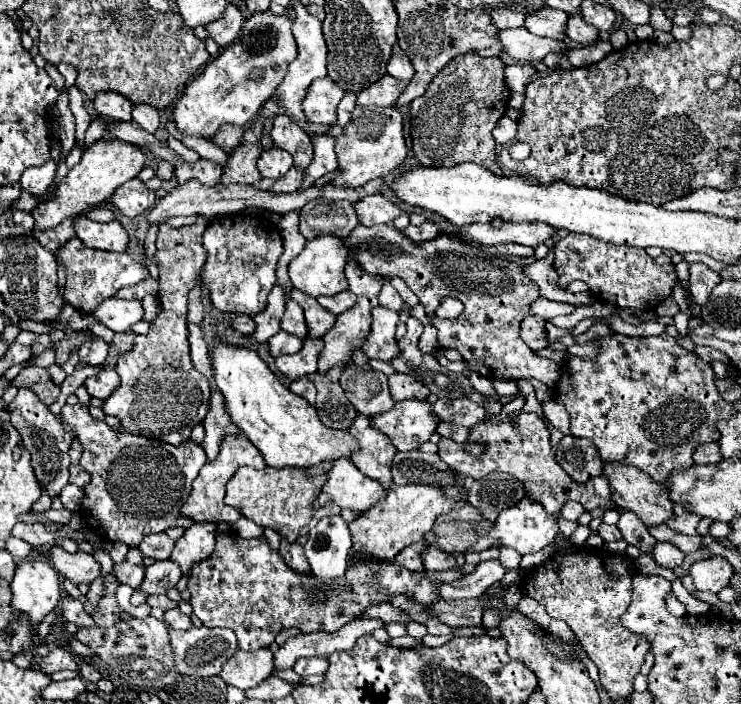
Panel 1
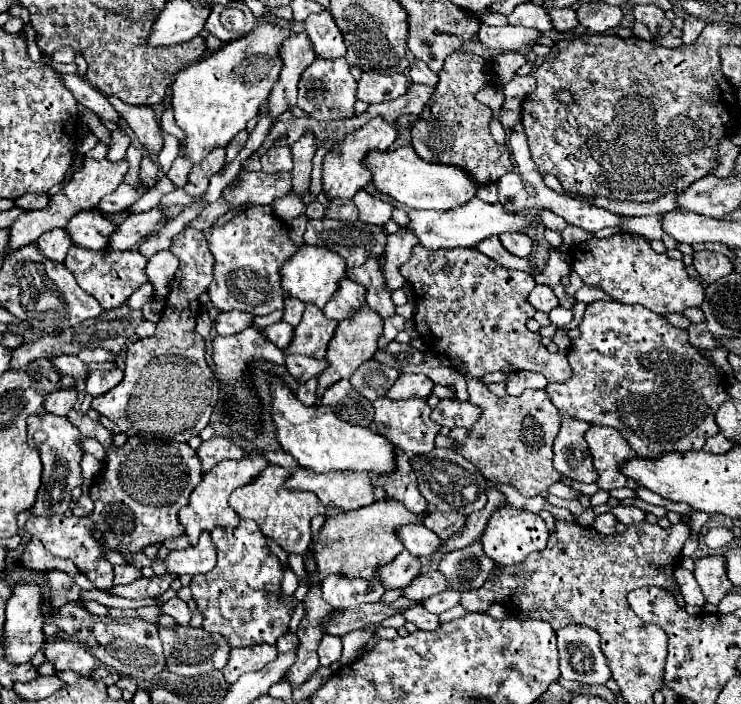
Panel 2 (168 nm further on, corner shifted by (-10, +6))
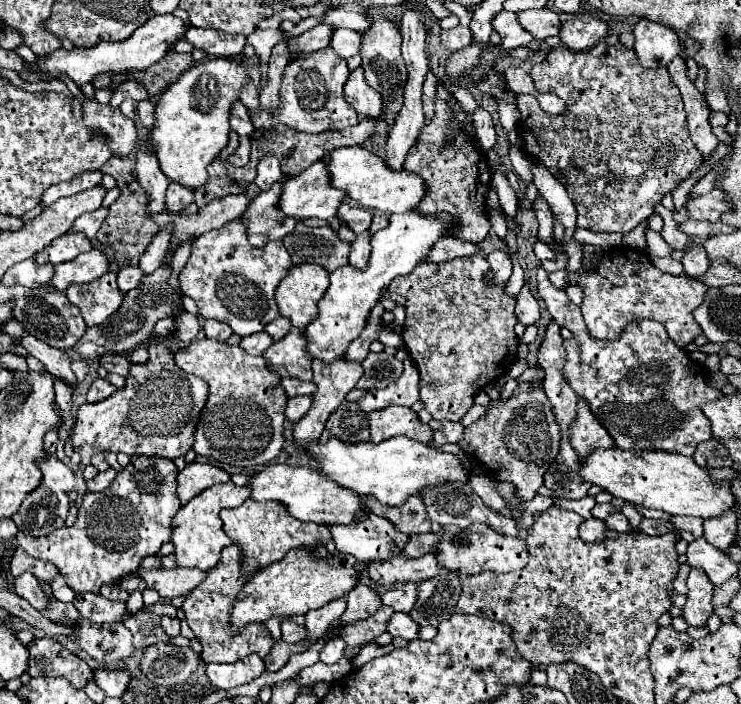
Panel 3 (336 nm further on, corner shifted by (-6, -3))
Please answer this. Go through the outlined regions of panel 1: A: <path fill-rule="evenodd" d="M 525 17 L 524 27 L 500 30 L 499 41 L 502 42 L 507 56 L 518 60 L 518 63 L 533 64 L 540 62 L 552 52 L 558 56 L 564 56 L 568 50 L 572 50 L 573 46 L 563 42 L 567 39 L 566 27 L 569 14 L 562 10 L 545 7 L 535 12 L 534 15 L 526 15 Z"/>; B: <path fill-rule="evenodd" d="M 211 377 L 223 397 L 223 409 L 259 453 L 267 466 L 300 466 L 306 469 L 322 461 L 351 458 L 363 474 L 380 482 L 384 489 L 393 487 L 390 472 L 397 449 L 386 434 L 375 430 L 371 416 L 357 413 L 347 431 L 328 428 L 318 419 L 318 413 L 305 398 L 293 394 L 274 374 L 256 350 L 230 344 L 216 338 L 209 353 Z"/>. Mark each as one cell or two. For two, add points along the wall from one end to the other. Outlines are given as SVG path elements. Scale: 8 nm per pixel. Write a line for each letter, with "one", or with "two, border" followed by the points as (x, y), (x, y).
A: two, border (524, 27), (536, 35), (552, 37), (562, 41)
B: two, border (347, 430), (357, 441), (358, 446), (351, 454), (351, 457)

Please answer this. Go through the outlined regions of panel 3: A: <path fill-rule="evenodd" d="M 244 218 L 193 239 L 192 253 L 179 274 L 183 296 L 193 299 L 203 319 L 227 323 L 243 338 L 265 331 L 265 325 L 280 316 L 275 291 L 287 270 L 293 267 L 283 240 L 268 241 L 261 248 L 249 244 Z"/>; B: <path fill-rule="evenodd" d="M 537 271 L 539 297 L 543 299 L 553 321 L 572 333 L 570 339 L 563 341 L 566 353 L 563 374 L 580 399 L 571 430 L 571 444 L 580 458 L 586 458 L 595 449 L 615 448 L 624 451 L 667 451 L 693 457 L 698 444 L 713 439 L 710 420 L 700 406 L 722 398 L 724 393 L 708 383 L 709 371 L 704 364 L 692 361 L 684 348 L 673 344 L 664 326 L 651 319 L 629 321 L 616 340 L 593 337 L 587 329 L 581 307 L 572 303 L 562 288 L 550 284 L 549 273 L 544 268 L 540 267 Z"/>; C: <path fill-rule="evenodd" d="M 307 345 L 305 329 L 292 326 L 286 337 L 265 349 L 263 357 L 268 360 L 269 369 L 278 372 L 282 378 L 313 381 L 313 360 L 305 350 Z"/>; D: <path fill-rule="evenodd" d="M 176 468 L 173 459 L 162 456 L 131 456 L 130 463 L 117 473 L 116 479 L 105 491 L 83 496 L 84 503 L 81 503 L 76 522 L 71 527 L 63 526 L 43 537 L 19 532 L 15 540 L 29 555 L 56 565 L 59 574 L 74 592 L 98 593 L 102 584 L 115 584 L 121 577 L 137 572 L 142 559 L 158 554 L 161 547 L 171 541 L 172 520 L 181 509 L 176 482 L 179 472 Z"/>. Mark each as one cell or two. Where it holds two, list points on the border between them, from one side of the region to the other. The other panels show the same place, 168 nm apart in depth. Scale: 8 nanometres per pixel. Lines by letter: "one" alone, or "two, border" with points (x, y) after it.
A: one
B: two, border (580, 399), (586, 403), (593, 416), (607, 431), (616, 447)
C: one
D: one

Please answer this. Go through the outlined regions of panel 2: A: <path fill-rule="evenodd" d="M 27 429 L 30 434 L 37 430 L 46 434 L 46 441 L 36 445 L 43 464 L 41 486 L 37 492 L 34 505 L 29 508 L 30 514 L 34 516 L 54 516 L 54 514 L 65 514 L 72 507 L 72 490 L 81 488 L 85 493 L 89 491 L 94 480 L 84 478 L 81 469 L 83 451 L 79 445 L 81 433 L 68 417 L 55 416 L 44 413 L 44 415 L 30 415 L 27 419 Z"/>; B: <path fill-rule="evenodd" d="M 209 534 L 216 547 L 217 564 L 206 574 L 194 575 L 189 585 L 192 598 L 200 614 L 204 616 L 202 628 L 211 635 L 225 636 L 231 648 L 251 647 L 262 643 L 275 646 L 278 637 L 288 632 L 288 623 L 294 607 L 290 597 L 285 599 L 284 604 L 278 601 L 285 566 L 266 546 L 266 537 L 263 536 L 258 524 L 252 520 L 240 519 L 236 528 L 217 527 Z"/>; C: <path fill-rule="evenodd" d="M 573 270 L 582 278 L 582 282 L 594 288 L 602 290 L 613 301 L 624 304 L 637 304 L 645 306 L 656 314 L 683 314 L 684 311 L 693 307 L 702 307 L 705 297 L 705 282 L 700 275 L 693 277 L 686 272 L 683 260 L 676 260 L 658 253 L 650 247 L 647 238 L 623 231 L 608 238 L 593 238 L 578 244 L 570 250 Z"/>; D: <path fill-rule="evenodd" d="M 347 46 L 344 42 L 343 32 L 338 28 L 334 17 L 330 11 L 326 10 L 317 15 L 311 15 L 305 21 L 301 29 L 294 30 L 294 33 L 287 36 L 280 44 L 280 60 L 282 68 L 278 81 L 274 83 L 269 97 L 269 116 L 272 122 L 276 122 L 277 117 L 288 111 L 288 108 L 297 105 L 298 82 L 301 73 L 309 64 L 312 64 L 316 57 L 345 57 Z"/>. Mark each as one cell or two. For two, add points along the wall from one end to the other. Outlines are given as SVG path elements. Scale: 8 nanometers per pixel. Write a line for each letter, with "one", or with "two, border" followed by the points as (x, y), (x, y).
A: one
B: one
C: one
D: two, border (301, 28), (309, 38), (312, 49), (317, 56)

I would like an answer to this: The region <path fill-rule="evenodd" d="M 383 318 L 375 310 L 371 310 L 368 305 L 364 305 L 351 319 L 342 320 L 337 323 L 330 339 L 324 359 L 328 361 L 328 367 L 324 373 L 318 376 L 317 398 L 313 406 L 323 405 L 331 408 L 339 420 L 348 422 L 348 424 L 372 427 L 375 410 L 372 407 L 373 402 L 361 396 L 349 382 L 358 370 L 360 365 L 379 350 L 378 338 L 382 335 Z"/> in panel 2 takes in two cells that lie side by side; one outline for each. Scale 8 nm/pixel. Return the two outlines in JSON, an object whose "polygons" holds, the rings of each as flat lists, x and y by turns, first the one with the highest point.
{"polygons":[[[364,305,351,319,342,320,337,323,330,339,324,359,328,361,328,367,324,373,318,376,317,398,313,406,320,406,324,392,328,388,339,382,339,380,349,379,354,372,358,370,360,365,367,360,371,360,372,356,379,350,378,338,382,335,383,318,375,310,371,310,368,305]],[[349,379,332,384,323,394,321,405,331,408,339,420,348,424,372,427,375,410,373,402,361,396]]]}

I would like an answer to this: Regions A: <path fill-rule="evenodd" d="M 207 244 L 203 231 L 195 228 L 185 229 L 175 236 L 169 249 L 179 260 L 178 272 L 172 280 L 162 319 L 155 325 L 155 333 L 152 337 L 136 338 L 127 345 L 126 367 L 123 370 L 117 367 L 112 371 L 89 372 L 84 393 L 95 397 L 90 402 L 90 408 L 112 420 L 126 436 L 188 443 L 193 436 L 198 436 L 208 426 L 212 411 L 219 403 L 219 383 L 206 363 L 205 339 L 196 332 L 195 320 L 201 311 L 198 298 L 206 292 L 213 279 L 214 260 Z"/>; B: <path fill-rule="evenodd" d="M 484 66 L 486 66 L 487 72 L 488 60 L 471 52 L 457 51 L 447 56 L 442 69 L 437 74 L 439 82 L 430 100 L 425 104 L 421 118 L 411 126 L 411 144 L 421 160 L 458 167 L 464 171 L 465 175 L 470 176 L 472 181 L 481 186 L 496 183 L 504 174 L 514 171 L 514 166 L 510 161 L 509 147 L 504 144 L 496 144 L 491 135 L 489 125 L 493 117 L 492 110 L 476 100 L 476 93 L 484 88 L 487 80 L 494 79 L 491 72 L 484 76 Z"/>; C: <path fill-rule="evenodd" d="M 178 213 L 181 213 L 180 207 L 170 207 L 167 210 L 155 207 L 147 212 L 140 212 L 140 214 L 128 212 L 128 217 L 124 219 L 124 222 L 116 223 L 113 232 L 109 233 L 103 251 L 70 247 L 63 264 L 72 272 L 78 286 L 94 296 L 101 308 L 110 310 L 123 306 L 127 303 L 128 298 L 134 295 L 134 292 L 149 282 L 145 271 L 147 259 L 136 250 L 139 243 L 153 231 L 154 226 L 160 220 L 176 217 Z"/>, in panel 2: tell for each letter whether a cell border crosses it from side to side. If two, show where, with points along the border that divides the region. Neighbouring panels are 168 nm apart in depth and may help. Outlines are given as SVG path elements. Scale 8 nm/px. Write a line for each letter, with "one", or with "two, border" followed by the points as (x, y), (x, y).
A: two, border (123, 370), (122, 378), (116, 385), (95, 397)
B: one
C: two, border (135, 250), (119, 251), (103, 251)

